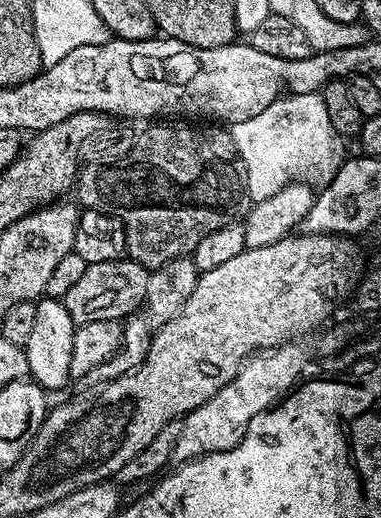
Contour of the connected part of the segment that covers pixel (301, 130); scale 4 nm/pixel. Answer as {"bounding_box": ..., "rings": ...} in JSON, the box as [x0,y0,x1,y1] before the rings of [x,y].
{"bounding_box":[229,92,345,202],"rings":[[[313,92],[276,98],[261,114],[230,125],[229,131],[243,160],[247,195],[255,202],[272,198],[288,184],[305,183],[320,190],[337,174],[345,159],[339,145],[341,137],[329,122],[323,97]]]}

